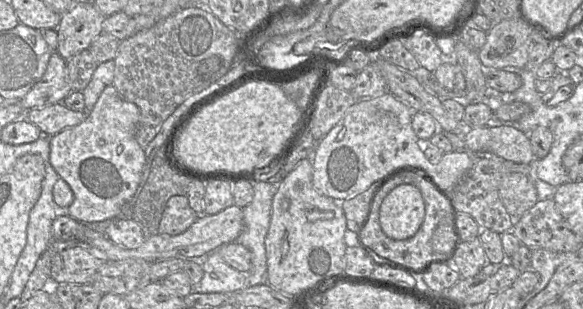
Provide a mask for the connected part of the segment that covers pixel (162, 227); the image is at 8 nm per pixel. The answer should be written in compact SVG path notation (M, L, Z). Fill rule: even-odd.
M172 196L165 205L157 234L179 235L196 221L197 215L190 207L187 196Z

